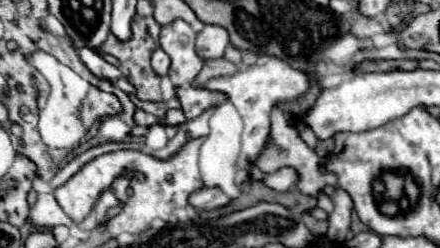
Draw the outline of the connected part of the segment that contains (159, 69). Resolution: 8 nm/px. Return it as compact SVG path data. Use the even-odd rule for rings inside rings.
M157 48L151 56L151 68L159 74L165 76L169 72L169 56L165 56L165 52L161 52L161 48Z

